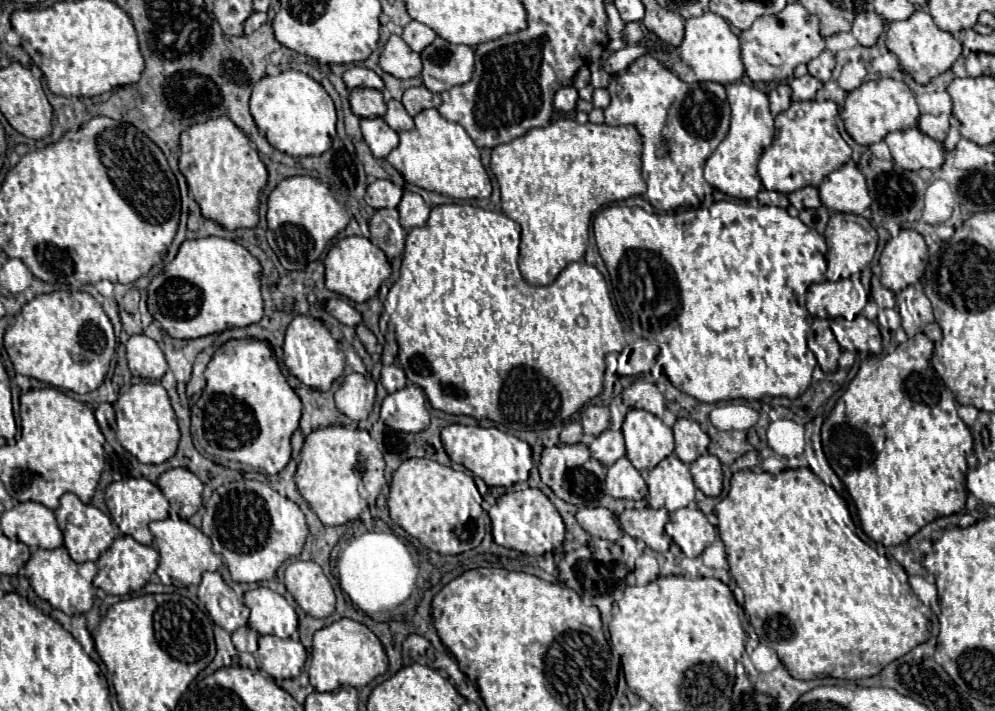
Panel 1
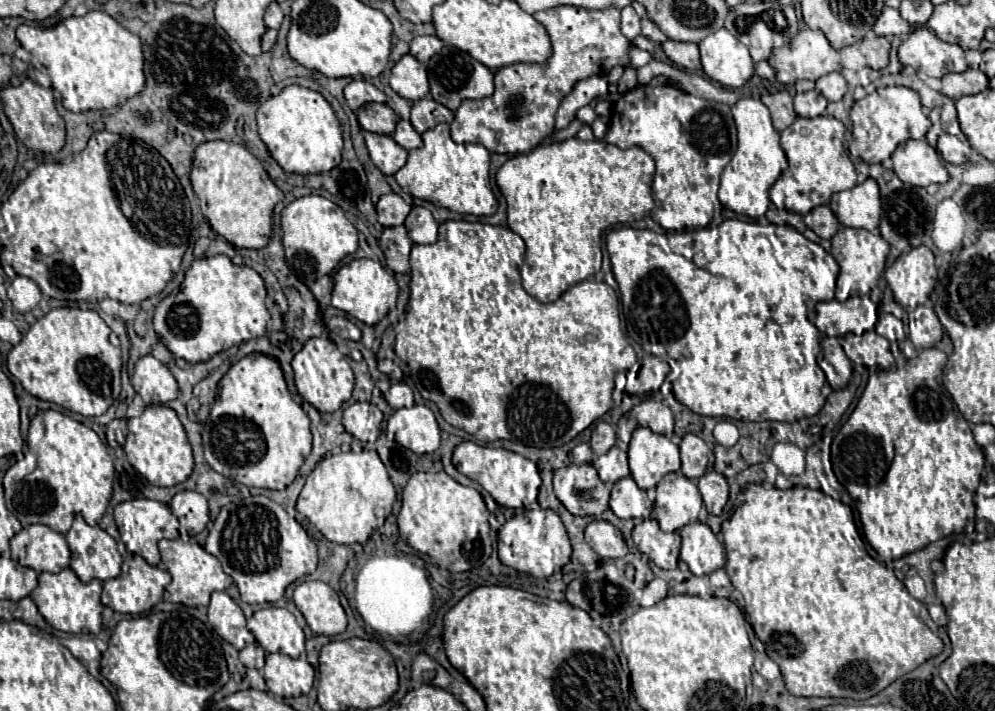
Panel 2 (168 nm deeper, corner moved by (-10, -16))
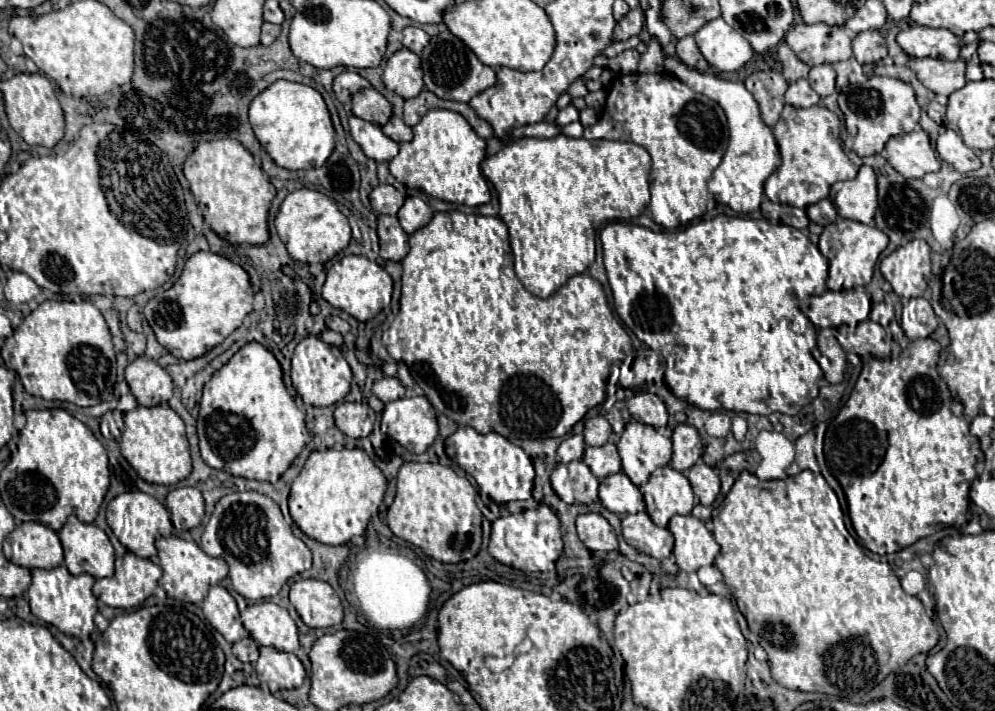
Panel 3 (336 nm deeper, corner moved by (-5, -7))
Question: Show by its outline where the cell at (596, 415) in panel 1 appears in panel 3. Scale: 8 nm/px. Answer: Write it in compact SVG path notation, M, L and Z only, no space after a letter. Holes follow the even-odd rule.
M597 415L597 417L585 421L583 435L585 435L587 445L595 445L595 447L605 445L609 441L609 437L611 437L611 425L603 415Z

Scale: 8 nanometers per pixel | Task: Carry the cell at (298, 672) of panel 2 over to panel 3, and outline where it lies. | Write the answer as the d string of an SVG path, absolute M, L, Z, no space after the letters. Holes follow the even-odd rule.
M259 647L261 655L255 665L255 673L273 689L295 689L305 679L303 663L293 653L283 653L273 647Z

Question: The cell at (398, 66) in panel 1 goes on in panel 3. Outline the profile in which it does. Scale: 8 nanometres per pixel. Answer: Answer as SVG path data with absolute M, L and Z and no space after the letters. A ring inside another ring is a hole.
M409 49L397 51L387 61L383 83L389 91L397 93L403 99L417 97L423 91L423 71L419 57Z

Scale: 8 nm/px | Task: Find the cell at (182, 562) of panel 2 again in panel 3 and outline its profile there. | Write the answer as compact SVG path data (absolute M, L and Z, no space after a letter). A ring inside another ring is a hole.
M161 537L155 543L159 557L159 567L163 569L161 587L167 591L169 597L187 601L187 603L199 603L207 595L211 585L221 583L227 577L227 563L225 559L215 559L203 553L203 549L195 541L185 541L179 537Z

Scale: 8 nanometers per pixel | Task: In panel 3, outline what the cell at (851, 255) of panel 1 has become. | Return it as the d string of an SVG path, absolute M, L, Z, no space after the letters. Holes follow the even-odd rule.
M839 219L827 225L819 239L819 251L829 259L827 288L839 291L853 288L855 285L867 285L872 280L875 263L887 243L887 235L875 225L865 225L851 219Z

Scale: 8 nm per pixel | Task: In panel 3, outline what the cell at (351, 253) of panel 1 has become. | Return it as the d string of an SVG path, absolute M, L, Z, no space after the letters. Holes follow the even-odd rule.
M347 255L331 265L327 271L327 281L323 285L323 299L333 307L349 313L357 321L373 319L381 309L390 304L393 292L393 280L389 273L379 267L375 261L359 255Z

